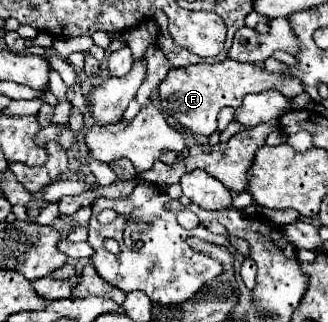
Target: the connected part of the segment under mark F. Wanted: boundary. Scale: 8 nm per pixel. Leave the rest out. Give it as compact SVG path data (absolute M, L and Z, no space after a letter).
M231 58L217 62L217 64L193 64L185 68L171 68L165 80L159 84L159 102L161 102L161 112L181 124L183 128L195 132L195 134L213 134L217 130L217 116L221 108L233 106L239 108L243 98L253 92L263 92L275 88L283 92L289 100L297 94L303 92L305 84L299 78L289 78L289 76L277 76L265 72L257 64L243 64L235 62Z

